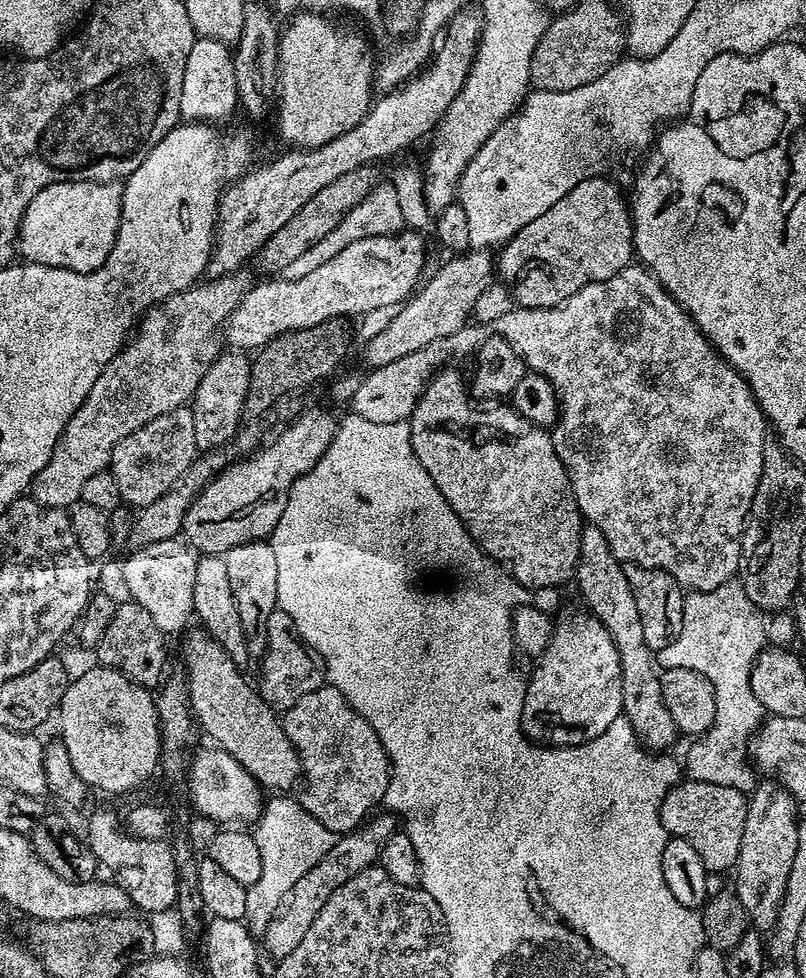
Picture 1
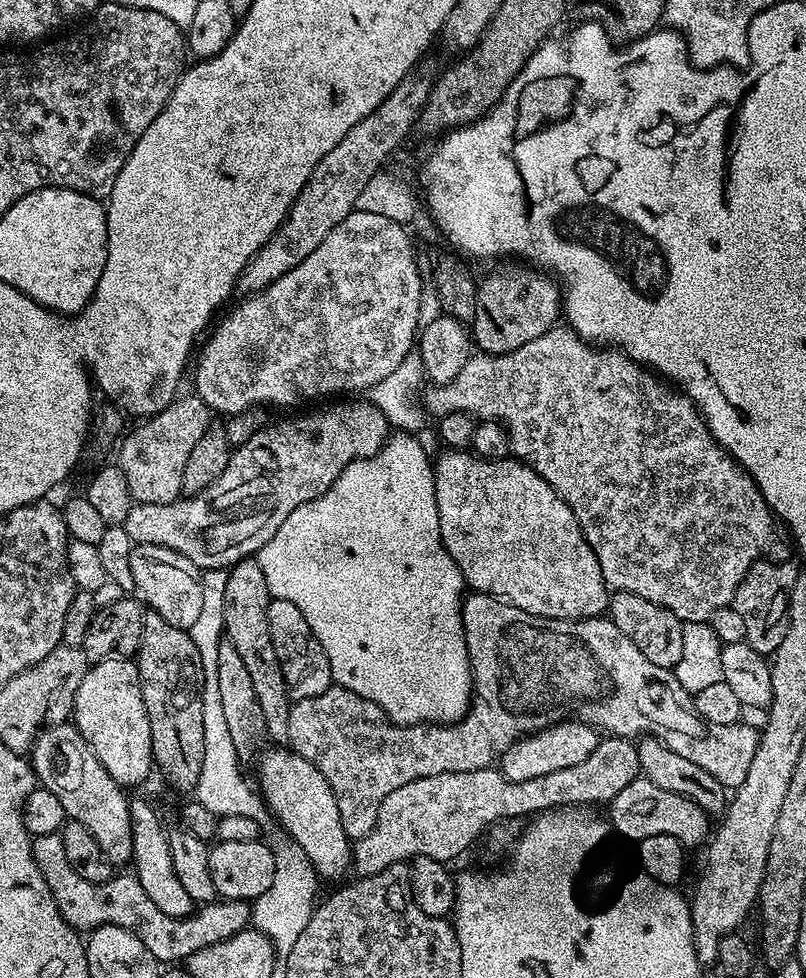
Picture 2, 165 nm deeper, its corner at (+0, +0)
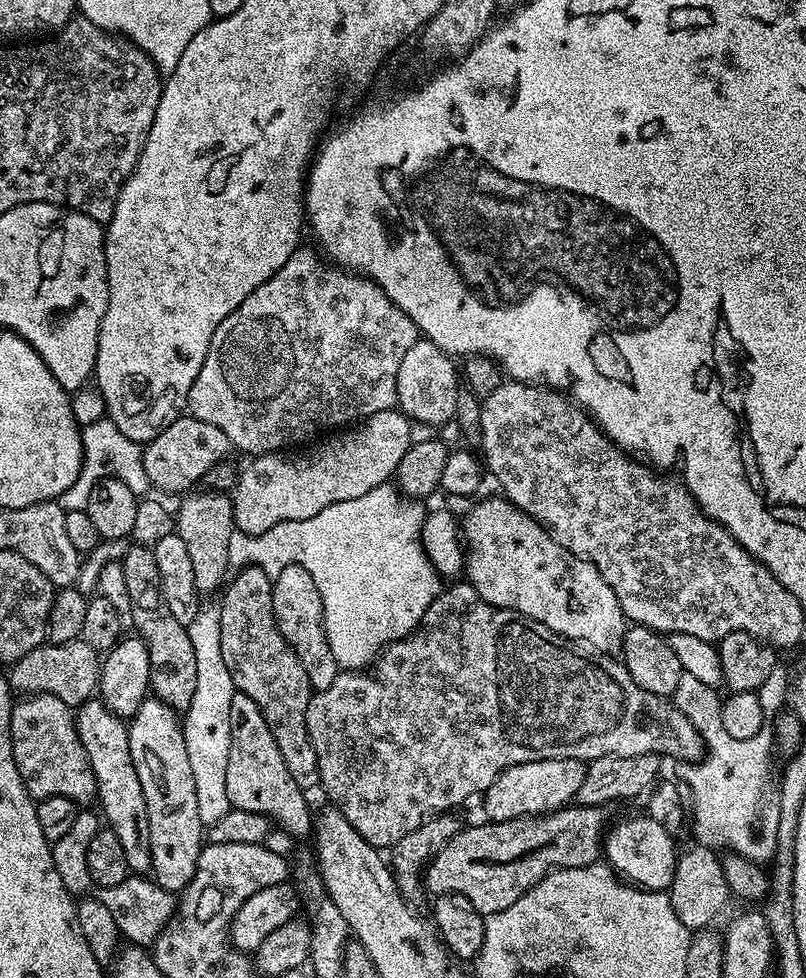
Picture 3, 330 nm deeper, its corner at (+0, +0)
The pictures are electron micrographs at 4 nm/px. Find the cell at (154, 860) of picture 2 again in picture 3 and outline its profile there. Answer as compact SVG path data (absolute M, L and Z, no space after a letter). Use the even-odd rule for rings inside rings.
M85 700L75 709L74 719L82 750L90 758L90 770L96 779L96 800L107 827L118 834L118 843L126 853L128 871L144 874L149 871L150 818L146 818L146 794L142 794L142 782L138 782L138 770L134 770L134 758L130 758L128 724L104 705L103 700ZM104 811L104 812L103 812ZM108 819L108 820L107 820Z

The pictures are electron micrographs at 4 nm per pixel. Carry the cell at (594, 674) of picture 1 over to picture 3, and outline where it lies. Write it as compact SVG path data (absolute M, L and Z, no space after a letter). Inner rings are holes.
M554 758L542 762L522 762L518 766L510 766L483 793L484 812L489 821L517 820L523 816L542 816L546 812L557 812L560 808L569 807L582 790L582 778L586 778L585 761L574 758Z

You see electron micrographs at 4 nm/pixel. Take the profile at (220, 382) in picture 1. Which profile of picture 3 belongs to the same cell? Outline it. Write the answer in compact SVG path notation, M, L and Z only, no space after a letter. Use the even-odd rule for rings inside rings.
M192 490L181 500L184 501L180 509L174 512L174 532L182 538L186 551L190 553L190 563L194 566L194 586L202 594L219 593L230 572L230 538L237 531L232 497L222 492Z

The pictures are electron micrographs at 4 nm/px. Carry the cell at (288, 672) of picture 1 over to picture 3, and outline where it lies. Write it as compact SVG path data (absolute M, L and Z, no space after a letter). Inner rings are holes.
M291 564L282 570L282 574L274 576L272 582L272 605L274 618L282 638L298 654L298 662L306 669L306 678L310 678L310 686L317 692L326 690L326 686L334 683L334 678L341 674L341 666L330 651L330 642L324 629L324 611L322 598L318 594L318 586L314 586L314 578L302 570L302 566Z

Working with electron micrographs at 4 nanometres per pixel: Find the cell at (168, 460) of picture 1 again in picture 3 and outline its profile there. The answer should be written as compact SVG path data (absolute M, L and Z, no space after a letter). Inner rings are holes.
M185 414L170 422L170 426L166 426L158 438L143 445L142 451L149 485L160 492L184 494L195 489L212 466L225 463L229 459L228 452L231 453L233 447L230 438L226 438L218 426L210 426L210 422L202 422Z

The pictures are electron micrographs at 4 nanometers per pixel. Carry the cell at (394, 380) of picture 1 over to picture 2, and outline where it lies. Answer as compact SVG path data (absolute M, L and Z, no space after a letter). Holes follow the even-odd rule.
M557 326L542 334L542 338L534 338L534 342L526 342L526 346L513 352L501 356L473 355L472 359L466 362L466 366L462 366L456 380L429 389L429 392L425 391L422 396L422 404L429 417L439 418L451 412L467 412L477 421L499 420L504 425L511 455L529 464L568 503L574 518L578 518L582 534L602 566L602 578L609 589L638 594L638 598L646 598L646 602L658 602L658 606L666 606L666 610L673 612L682 621L702 624L711 621L711 616L719 608L727 609L731 605L742 578L746 578L750 566L761 559L760 547L768 540L768 531L772 524L774 525L774 517L768 503L762 498L756 481L742 465L728 455L728 450L720 447L718 441L712 437L704 423L704 417L700 415L692 399L669 386L659 375L648 370L642 371L641 365L629 358L625 352L612 346L601 350L580 339L571 327Z

